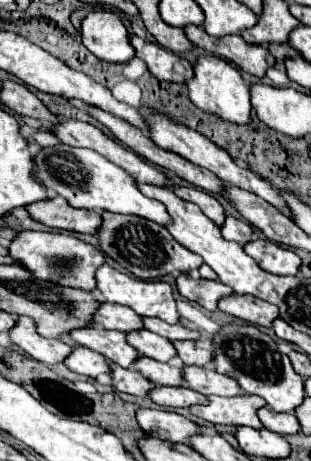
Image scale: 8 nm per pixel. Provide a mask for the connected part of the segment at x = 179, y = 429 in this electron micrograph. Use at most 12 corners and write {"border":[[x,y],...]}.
{"border":[[139,409],[141,429],[185,443],[201,427],[171,411]]}

